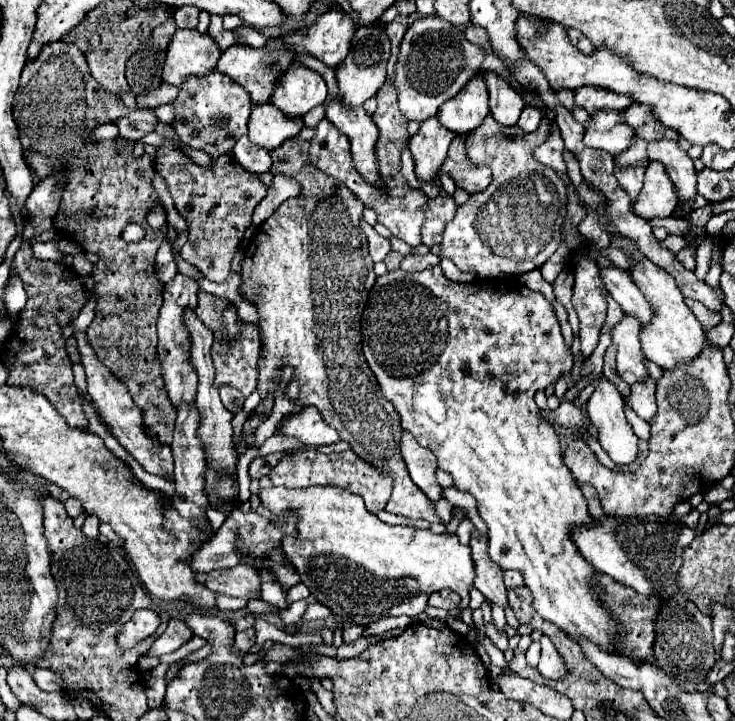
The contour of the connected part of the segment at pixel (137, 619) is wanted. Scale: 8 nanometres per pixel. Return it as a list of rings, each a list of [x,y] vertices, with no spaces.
[[[138,610],[130,622],[122,624],[118,634],[116,634],[116,642],[120,648],[132,648],[134,644],[142,642],[144,638],[152,636],[156,632],[156,628],[160,626],[160,616],[154,610]]]

